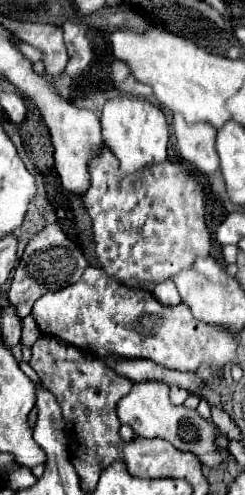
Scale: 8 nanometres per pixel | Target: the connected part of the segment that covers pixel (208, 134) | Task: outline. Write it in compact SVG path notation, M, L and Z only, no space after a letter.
M179 113L173 115L173 129L177 137L179 155L191 165L195 165L201 173L213 175L219 169L215 151L217 129L213 129L213 125L209 123L189 125Z

